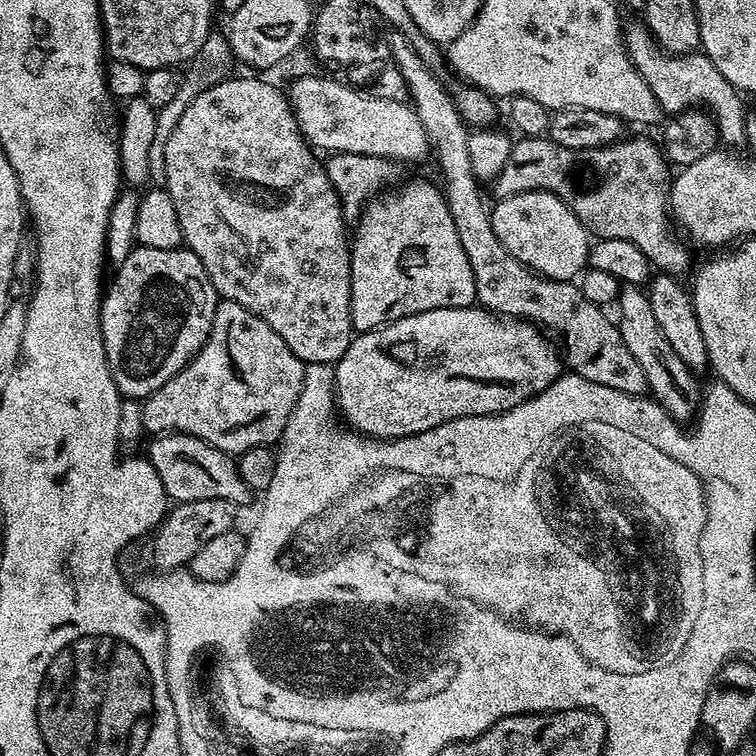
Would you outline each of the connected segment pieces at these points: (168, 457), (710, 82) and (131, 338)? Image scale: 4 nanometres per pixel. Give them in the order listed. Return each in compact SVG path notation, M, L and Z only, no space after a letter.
M165 432L149 440L152 441L148 444L146 458L154 470L158 470L158 478L162 478L162 486L166 486L169 501L185 504L202 498L218 498L240 506L253 499L252 489L242 482L242 474L238 474L236 460L229 453L210 446L210 442L184 432Z
M637 22L623 29L624 49L628 51L628 56L632 60L632 65L638 70L638 74L642 74L644 81L650 86L650 90L654 94L659 111L661 113L670 112L668 114L677 114L687 112L689 109L699 109L706 112L712 117L716 124L719 143L724 146L732 146L728 144L743 145L746 138L746 107L744 108L745 97L741 95L737 88L726 78L722 78L722 74L718 70L718 66L714 66L714 62L710 62L710 58L704 55L703 51L697 50L687 52L684 56L673 56L671 52L665 52L661 48L659 42L652 36L651 30L647 24Z
M188 247L133 249L103 293L100 329L117 390L121 397L140 402L170 382L199 352L212 329L218 297L198 254Z

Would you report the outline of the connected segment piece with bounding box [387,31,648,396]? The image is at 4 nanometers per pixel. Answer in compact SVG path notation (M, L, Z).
M393 31L391 35L387 37L390 54L394 54L394 62L398 62L398 70L402 70L402 78L408 87L411 107L415 108L418 118L421 119L433 153L436 152L436 160L444 178L442 191L451 217L454 219L454 228L458 231L459 241L462 242L462 248L466 251L470 268L474 273L477 303L495 315L509 319L521 319L547 331L564 332L564 348L562 344L564 362L567 367L568 365L571 367L569 369L575 375L584 377L587 381L595 382L600 386L621 390L631 396L645 395L648 389L646 376L642 371L642 366L635 361L634 354L627 349L619 325L615 321L610 322L609 318L603 313L605 311L599 305L589 302L582 294L577 283L567 280L546 279L544 276L539 276L532 269L525 268L524 264L518 262L502 246L492 224L489 209L484 208L478 188L480 182L471 169L469 127L464 123L462 116L458 114L458 108L456 103L452 101L449 89L444 89L443 84L435 77L436 74L433 69L428 68L422 62L422 58L418 58L418 52L414 50L412 43L401 32Z

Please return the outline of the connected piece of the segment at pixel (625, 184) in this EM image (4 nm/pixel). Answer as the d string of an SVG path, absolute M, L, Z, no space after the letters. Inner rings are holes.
M644 136L628 139L621 138L614 144L586 150L570 150L566 146L552 144L549 152L544 152L541 156L528 156L529 141L524 138L517 139L512 146L512 156L506 158L506 166L502 166L495 180L491 181L493 197L517 196L527 192L554 194L574 213L578 222L582 222L582 226L587 228L593 237L601 240L622 238L634 242L634 246L638 246L638 250L646 254L649 265L656 267L657 264L660 267L657 269L664 274L680 274L688 264L688 256L672 233L673 225L666 211L668 189L671 188L674 179L673 173L668 173L670 163L657 141L655 144Z

